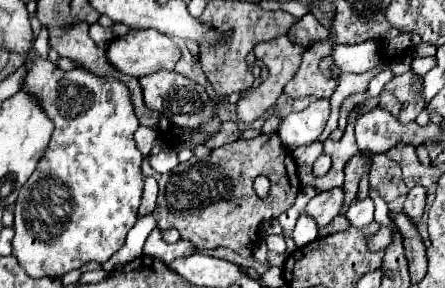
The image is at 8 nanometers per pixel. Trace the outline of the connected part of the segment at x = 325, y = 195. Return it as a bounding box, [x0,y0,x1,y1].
[304,188,344,228]

